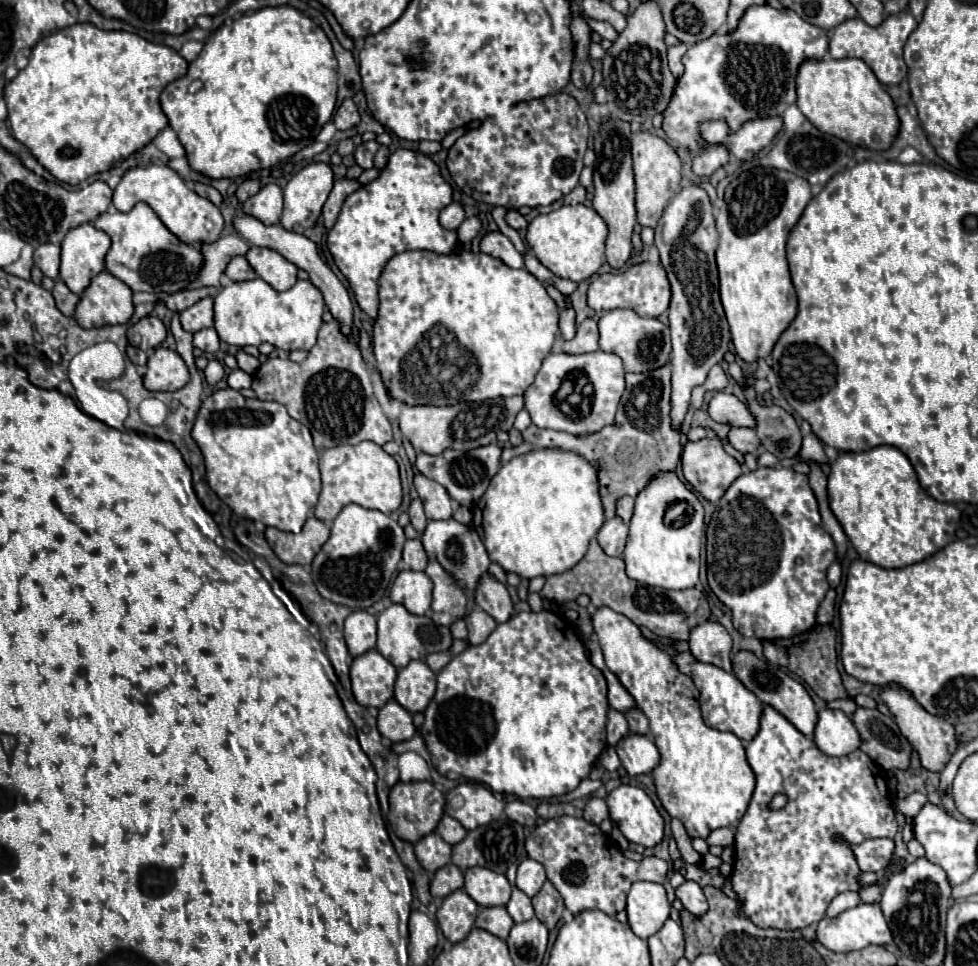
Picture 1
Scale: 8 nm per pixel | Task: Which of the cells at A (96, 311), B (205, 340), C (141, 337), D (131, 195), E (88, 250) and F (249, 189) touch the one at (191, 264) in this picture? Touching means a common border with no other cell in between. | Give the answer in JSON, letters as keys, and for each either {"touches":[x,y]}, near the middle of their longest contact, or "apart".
{"A":{"touches":[120,280]},"B":"apart","C":"apart","D":{"touches":[161,221]},"E":{"touches":[110,242]},"F":"apart"}

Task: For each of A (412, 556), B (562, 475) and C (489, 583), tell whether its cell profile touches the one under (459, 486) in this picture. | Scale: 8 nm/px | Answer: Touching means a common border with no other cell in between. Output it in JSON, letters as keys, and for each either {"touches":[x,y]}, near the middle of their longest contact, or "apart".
{"A":"apart","B":{"touches":[492,477]},"C":"apart"}

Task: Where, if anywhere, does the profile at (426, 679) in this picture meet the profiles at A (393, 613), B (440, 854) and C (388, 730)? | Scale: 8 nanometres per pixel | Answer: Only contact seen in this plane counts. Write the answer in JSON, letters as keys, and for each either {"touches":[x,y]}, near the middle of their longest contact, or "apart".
{"A":{"touches":[410,661]},"B":"apart","C":{"touches":[402,706]}}

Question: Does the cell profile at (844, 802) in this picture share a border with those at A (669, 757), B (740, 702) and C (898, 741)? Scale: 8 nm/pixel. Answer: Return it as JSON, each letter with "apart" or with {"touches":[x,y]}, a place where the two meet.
{"A":{"touches":[754,785]},"B":{"touches":[758,727]},"C":{"touches":[873,760]}}

